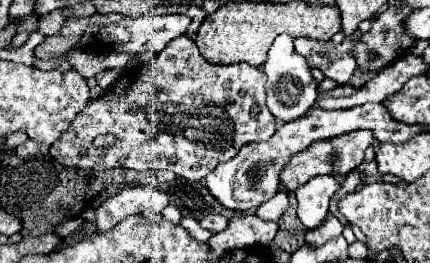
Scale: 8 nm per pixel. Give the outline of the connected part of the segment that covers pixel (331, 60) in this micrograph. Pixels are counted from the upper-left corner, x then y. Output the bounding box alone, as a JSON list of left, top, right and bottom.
[295,31,361,83]

